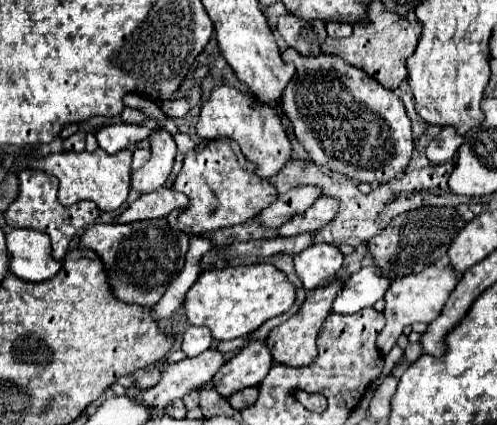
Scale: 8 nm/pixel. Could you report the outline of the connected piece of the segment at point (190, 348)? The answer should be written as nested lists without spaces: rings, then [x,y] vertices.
[[[188,327],[184,337],[182,337],[182,351],[188,357],[200,355],[212,345],[212,335],[208,327]]]

